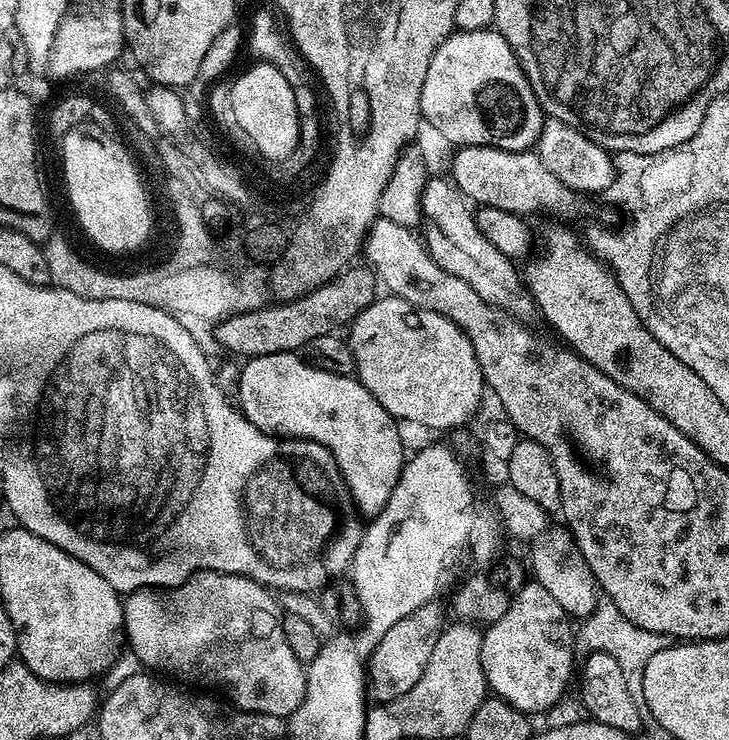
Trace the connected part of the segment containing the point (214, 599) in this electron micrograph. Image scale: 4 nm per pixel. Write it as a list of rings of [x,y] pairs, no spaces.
[[[197,572],[177,588],[133,592],[123,601],[123,606],[127,647],[132,647],[133,654],[148,667],[145,669],[169,677],[181,676],[184,680],[209,680],[225,692],[223,695],[235,707],[245,712],[288,718],[302,702],[306,668],[294,658],[294,650],[286,643],[279,599],[249,576]]]

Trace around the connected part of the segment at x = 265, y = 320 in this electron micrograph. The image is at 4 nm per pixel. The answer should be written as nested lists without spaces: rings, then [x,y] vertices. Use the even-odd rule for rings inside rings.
[[[368,266],[352,267],[345,267],[331,280],[296,300],[272,302],[269,308],[252,306],[256,308],[249,312],[241,310],[232,316],[223,317],[214,328],[217,342],[226,351],[233,352],[233,357],[251,358],[279,352],[296,352],[303,350],[310,338],[319,338],[320,335],[331,332],[339,333],[345,326],[351,325],[356,315],[366,310],[366,306],[370,306],[378,296],[378,281],[372,269]]]

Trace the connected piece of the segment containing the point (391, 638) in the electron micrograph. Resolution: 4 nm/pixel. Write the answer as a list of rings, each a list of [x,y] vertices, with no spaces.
[[[436,602],[424,604],[406,618],[394,622],[394,626],[382,634],[366,669],[366,696],[369,701],[389,704],[392,700],[402,698],[402,694],[410,691],[418,678],[422,678],[422,670],[426,670],[426,662],[430,662],[430,654],[434,654],[434,642],[438,642],[446,627],[444,612],[438,605]]]

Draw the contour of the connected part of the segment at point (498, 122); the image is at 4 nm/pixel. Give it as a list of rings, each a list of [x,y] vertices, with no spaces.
[[[483,28],[482,30],[474,30],[473,32],[453,31],[442,42],[442,46],[438,46],[438,50],[434,54],[434,58],[430,62],[430,70],[426,70],[426,82],[422,82],[422,94],[420,95],[420,114],[427,123],[430,123],[444,135],[445,141],[452,146],[490,146],[491,148],[501,148],[502,150],[510,150],[511,152],[526,152],[535,145],[536,139],[540,136],[540,131],[545,122],[545,115],[540,111],[540,104],[536,101],[536,95],[532,93],[532,87],[528,85],[528,79],[524,77],[524,71],[520,68],[514,50],[506,42],[506,38],[501,36],[499,32],[492,28]]]

